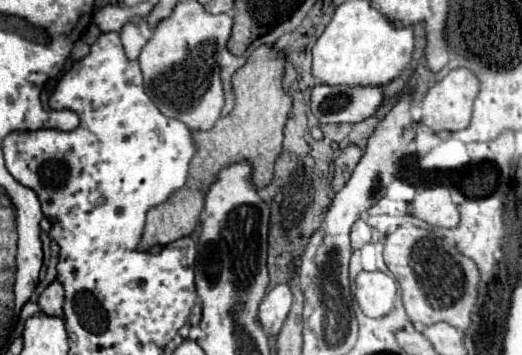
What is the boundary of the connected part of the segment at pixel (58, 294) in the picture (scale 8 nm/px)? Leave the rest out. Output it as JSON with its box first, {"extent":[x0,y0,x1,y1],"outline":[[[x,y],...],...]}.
{"extent":[39,280,65,316],"outline":[[[59,280],[51,282],[43,290],[43,294],[39,296],[39,308],[41,308],[41,312],[51,314],[51,316],[63,316],[63,310],[61,310],[61,306],[63,306],[63,294],[65,294],[63,284]]]}

